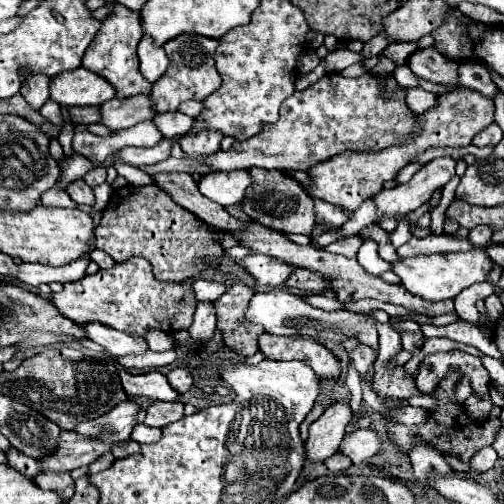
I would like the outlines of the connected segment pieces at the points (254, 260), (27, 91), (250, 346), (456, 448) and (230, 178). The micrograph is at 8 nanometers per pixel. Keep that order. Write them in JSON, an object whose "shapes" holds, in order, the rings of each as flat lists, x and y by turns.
{"shapes":[[[253,254,239,262,257,282,257,286,281,286,297,266,289,266,287,262,281,262,277,258,269,258,265,254]],[[29,74,29,78,25,78,25,86,21,86,19,92,35,110,41,110,49,98,49,82,51,78,47,74]],[[233,282,227,292,215,300,217,330,223,334,223,344,243,358,259,352,257,338,265,332,263,326,245,322,245,310,253,294,249,286]],[[449,370,449,374,445,374,445,378,439,382,437,390,431,394,437,400,435,410,431,410,425,418,423,424,413,424,413,426,405,426,395,422,389,416,383,416,383,420,387,422,385,428,391,436,391,440,401,448,401,452,409,454,409,450,413,446,433,446,435,450,439,450,443,456,455,456,461,462,469,462,477,450,481,450,483,446,489,446,495,442,495,434,501,430,501,420,499,418,487,418,483,422,473,420,471,416,467,416,465,408,455,400,455,388,461,380,461,372,459,370]],[[247,170,233,172,213,172,201,178,199,190,203,196,211,198,221,206,239,204,245,198,245,190,251,186,251,176]]]}

